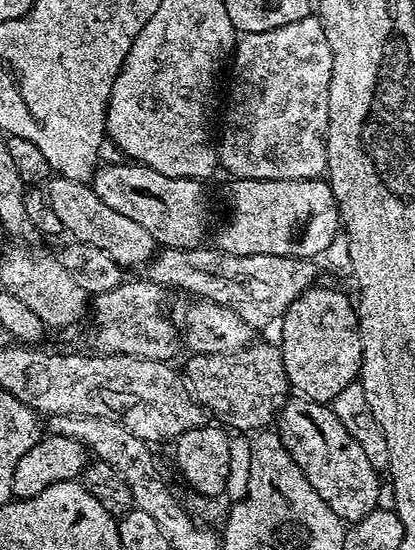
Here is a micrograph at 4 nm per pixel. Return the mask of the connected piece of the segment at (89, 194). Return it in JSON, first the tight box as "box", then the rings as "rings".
{"box":[44,176,156,268],"rings":[[[54,176],[45,183],[44,189],[50,198],[52,208],[56,211],[56,216],[60,216],[63,231],[67,235],[70,233],[69,237],[73,241],[93,244],[95,248],[108,252],[108,256],[112,256],[112,260],[116,260],[116,264],[123,268],[145,267],[154,257],[156,243],[152,235],[145,228],[140,228],[136,220],[108,208],[108,204],[104,204],[104,200],[96,196],[93,185]]]}

